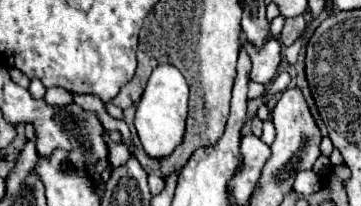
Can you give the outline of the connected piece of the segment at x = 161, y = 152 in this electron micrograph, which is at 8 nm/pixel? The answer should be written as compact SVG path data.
M172 64L156 66L142 94L142 100L136 106L136 120L134 120L140 142L150 158L162 160L176 150L176 146L184 138L186 112L188 112L188 84L184 76Z

